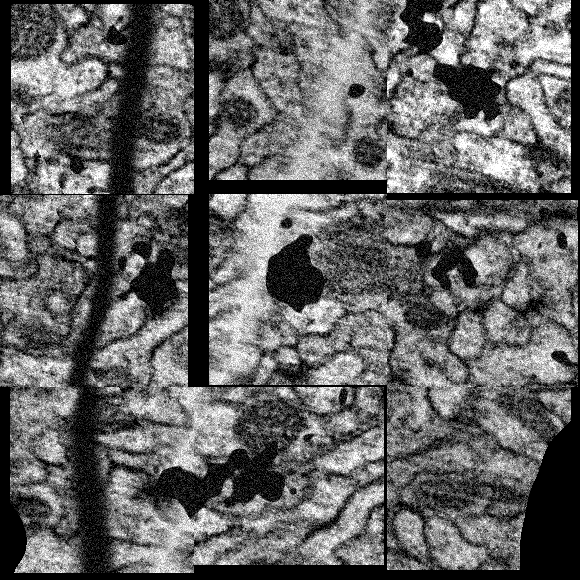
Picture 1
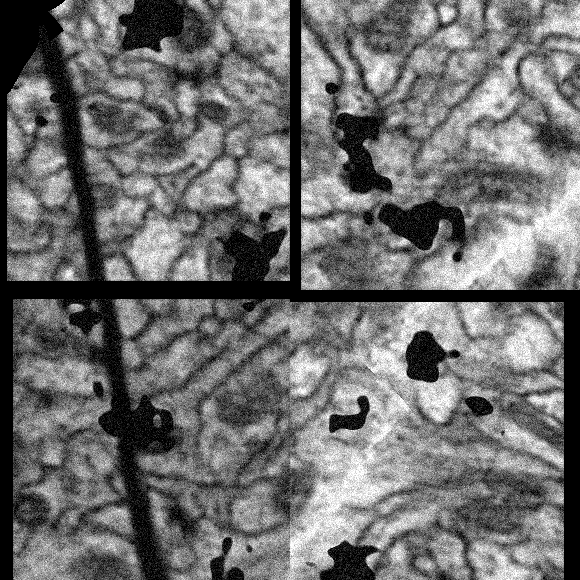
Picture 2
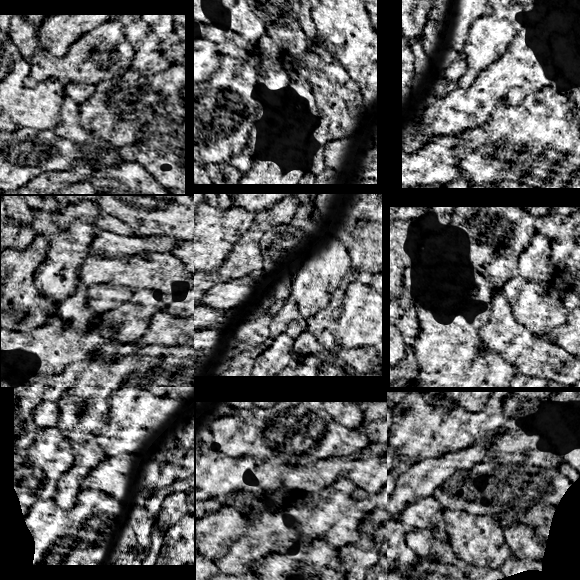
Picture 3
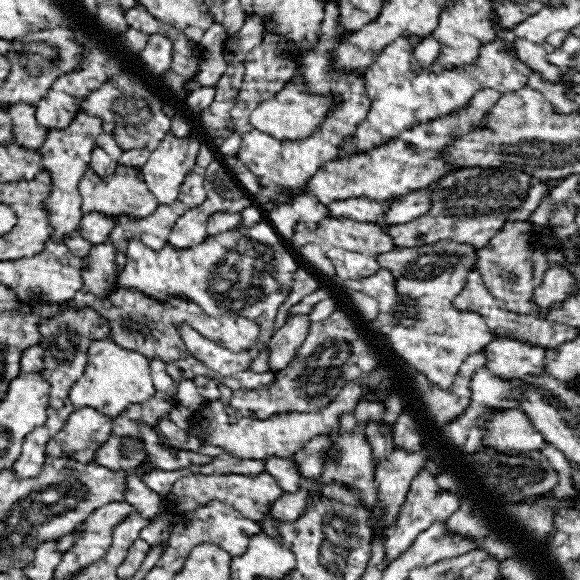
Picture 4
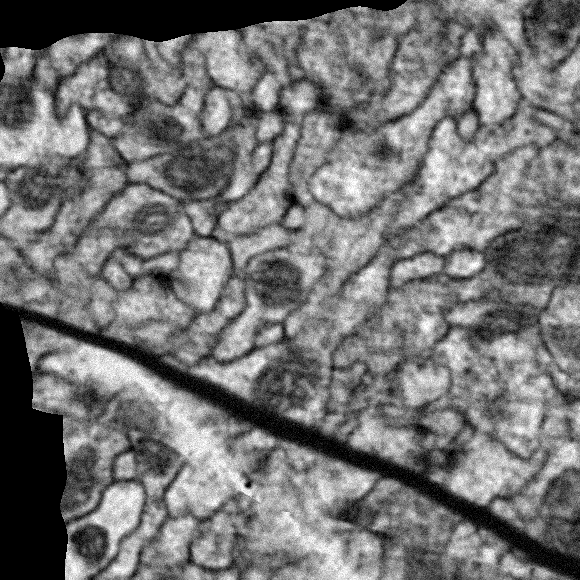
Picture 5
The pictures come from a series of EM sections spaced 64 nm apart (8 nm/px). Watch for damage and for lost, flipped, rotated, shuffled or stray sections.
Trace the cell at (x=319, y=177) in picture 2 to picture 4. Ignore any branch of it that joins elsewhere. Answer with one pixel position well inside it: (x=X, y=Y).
(x=278, y=165)

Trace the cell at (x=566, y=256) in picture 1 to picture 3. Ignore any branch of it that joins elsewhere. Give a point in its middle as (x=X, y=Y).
(x=575, y=260)

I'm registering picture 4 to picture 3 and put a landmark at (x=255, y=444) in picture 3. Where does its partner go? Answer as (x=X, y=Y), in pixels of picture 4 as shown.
(x=282, y=404)

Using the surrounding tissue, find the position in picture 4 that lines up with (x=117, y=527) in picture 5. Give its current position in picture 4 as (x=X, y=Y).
(x=22, y=424)

